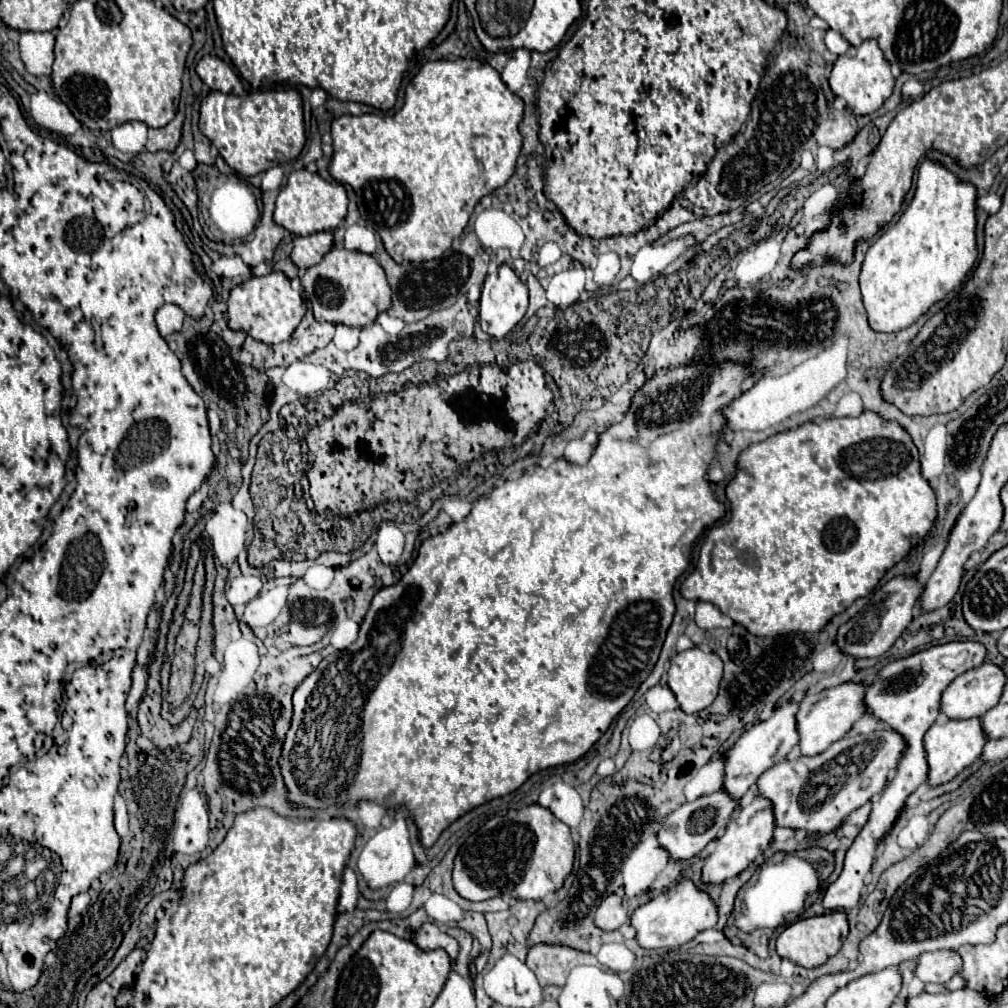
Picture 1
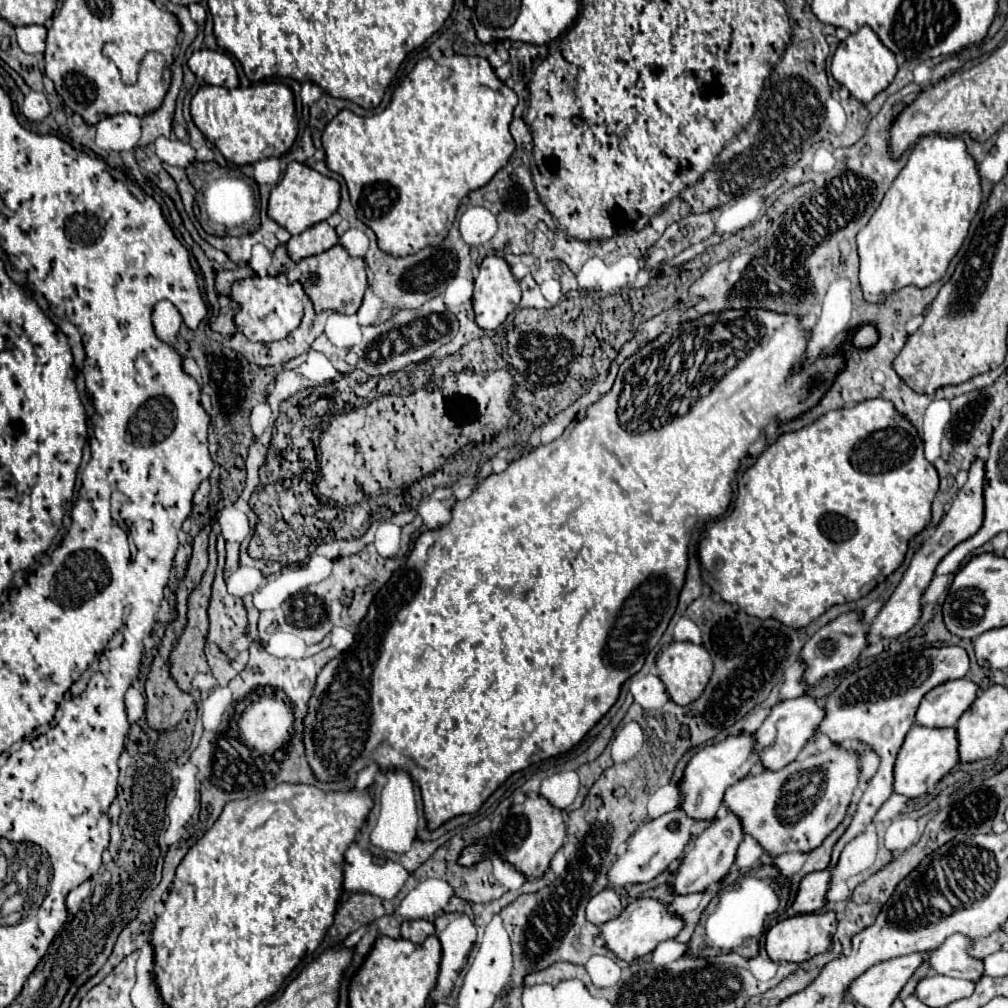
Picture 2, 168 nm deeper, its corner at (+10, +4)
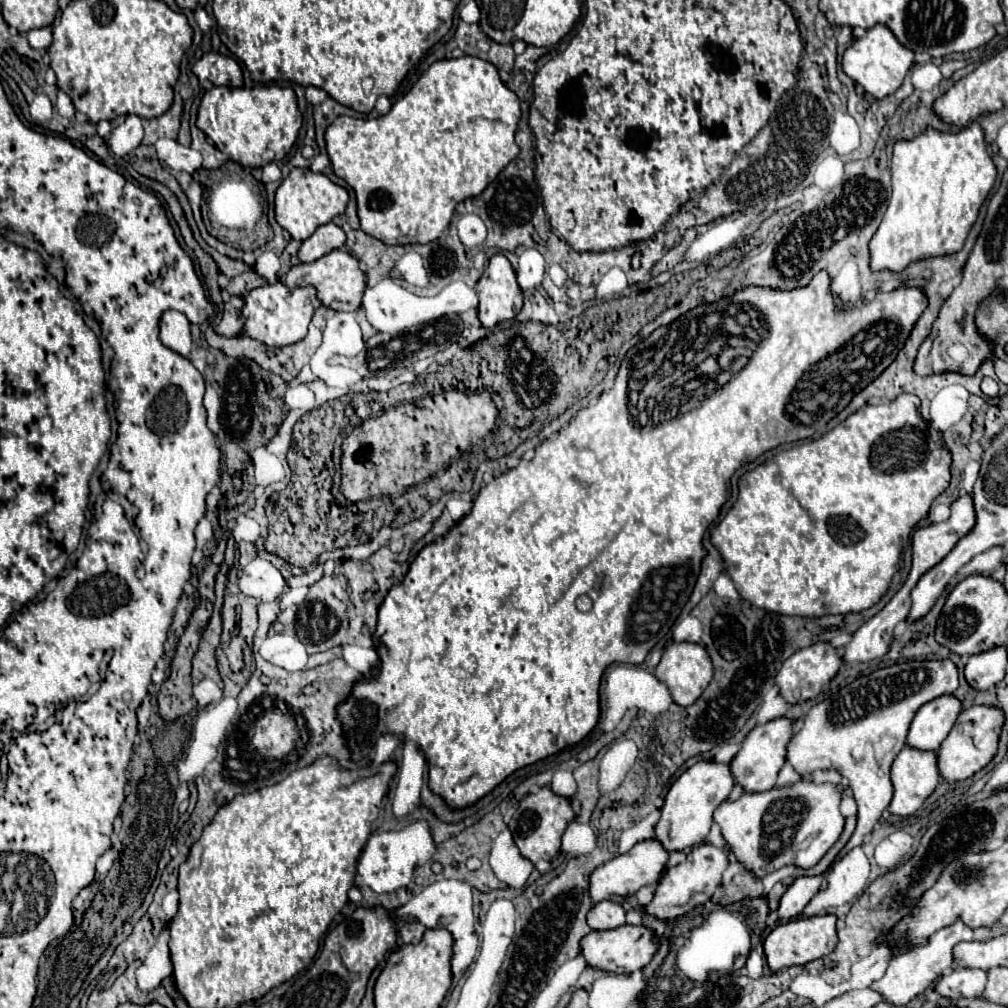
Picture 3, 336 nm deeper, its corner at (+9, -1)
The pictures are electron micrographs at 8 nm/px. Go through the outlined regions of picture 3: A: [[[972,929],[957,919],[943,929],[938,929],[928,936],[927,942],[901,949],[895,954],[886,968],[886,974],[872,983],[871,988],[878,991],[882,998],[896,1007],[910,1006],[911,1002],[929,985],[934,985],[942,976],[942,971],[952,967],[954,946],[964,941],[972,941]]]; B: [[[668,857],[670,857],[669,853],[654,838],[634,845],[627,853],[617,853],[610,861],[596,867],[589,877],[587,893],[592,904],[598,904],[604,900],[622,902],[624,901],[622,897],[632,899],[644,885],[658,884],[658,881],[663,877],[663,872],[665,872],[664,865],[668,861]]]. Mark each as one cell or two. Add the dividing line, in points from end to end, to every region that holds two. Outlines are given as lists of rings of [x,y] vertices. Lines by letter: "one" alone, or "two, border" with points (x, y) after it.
A: one
B: one

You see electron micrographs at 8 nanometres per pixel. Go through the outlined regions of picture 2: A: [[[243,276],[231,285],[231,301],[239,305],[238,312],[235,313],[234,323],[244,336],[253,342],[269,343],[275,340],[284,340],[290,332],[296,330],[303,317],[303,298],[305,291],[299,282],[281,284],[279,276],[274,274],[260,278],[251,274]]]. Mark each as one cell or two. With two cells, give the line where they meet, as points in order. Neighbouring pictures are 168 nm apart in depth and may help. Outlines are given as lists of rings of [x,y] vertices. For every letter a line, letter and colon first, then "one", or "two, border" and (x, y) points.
A: one

